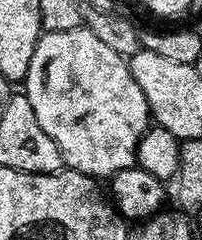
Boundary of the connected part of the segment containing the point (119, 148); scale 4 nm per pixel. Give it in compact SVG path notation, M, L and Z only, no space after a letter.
M83 27L70 31L41 32L22 82L22 92L30 99L30 107L34 107L34 115L42 131L58 143L58 151L67 168L77 169L88 177L110 179L118 171L126 171L136 165L136 148L144 138L144 132L150 128L146 95L142 95L142 87L134 83L134 75L130 75L126 58L106 47L98 35Z

